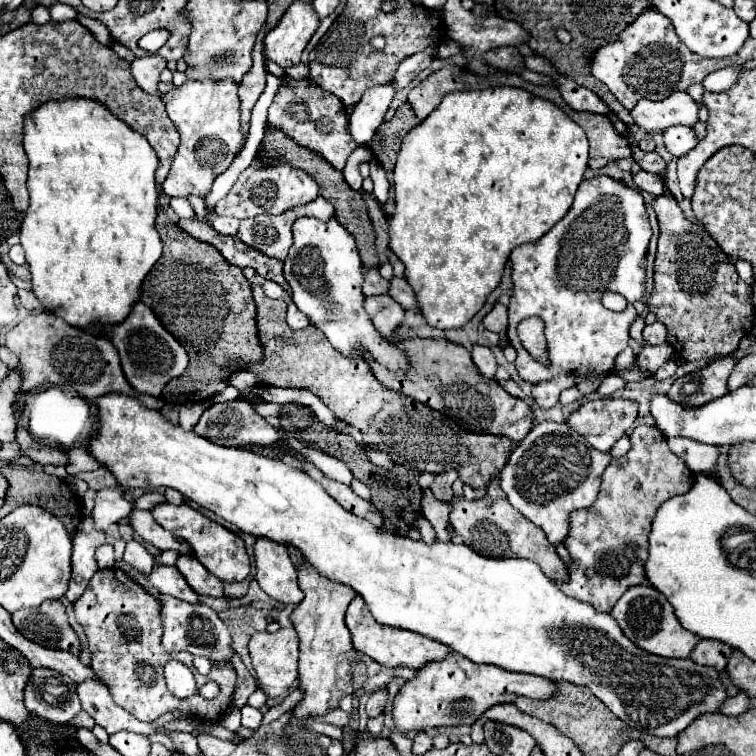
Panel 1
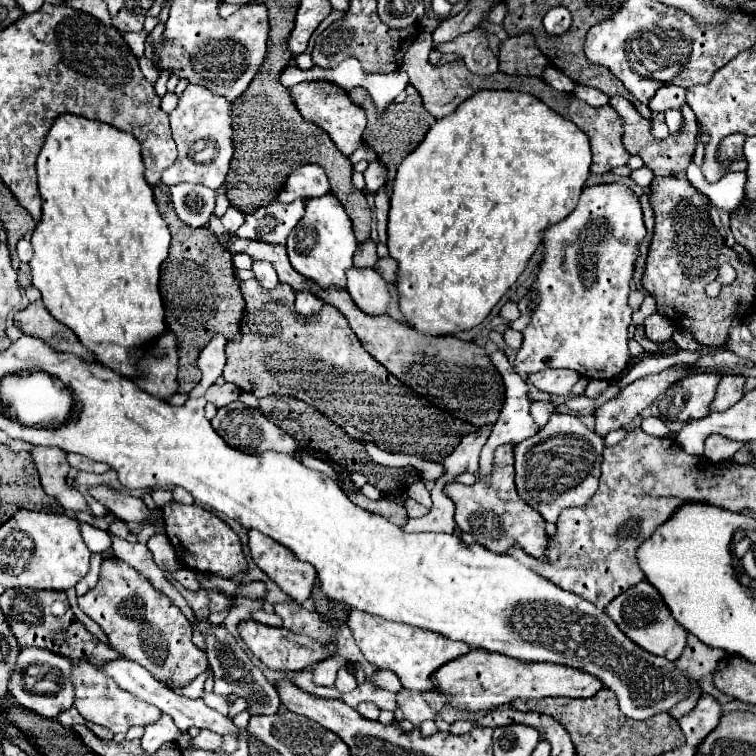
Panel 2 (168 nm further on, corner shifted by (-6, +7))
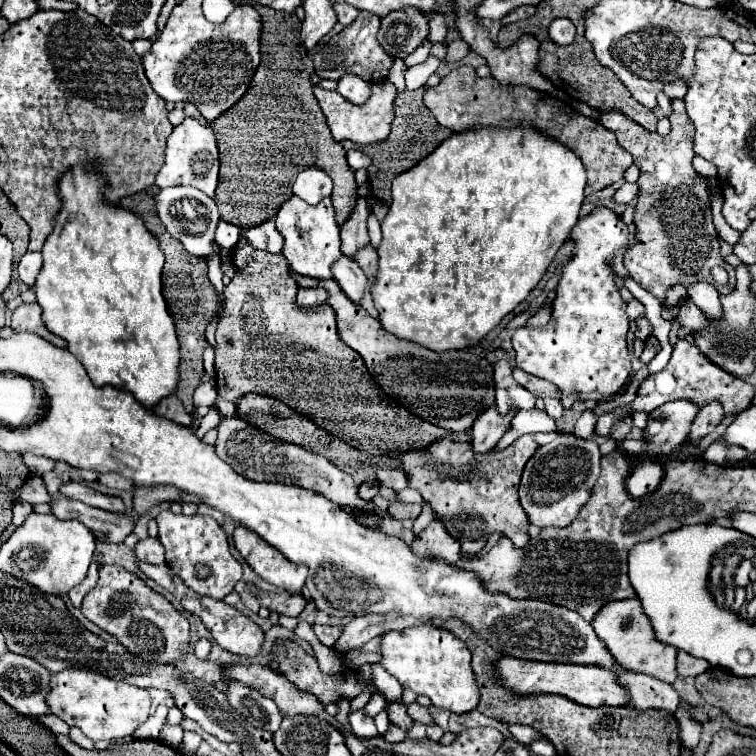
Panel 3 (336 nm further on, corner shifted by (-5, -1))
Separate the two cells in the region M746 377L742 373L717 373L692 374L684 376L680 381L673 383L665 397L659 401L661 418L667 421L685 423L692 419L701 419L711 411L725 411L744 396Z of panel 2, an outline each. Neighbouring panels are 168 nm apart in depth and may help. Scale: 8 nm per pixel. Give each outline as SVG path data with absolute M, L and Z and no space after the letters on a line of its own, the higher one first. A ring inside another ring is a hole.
M709 372L684 376L673 383L665 397L659 401L661 418L667 421L685 423L692 419L701 419L711 412L721 373Z
M742 373L722 374L720 383L716 390L714 401L712 401L711 411L725 411L744 396L744 384L746 377Z

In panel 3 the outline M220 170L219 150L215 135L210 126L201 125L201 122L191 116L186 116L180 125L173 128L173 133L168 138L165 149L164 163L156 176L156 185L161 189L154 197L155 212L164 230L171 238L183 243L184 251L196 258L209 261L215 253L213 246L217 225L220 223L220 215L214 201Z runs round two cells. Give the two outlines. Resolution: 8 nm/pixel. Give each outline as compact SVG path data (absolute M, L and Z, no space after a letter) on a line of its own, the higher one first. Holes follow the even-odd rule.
M186 116L180 125L173 128L168 138L164 163L156 176L156 185L160 189L171 186L191 187L214 198L219 170L219 150L210 126L201 125L200 121Z
M171 186L161 189L155 195L154 201L156 215L164 225L164 230L167 230L167 234L183 243L187 254L209 261L215 253L213 243L216 242L215 233L220 223L219 210L214 198L191 187Z

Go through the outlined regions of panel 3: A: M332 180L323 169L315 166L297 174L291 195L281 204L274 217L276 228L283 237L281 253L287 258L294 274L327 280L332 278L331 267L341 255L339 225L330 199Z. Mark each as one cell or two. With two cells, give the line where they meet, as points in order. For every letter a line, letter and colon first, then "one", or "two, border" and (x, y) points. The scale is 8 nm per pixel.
A: two, border (291, 195), (295, 194), (308, 204), (315, 204), (326, 196), (329, 197)

